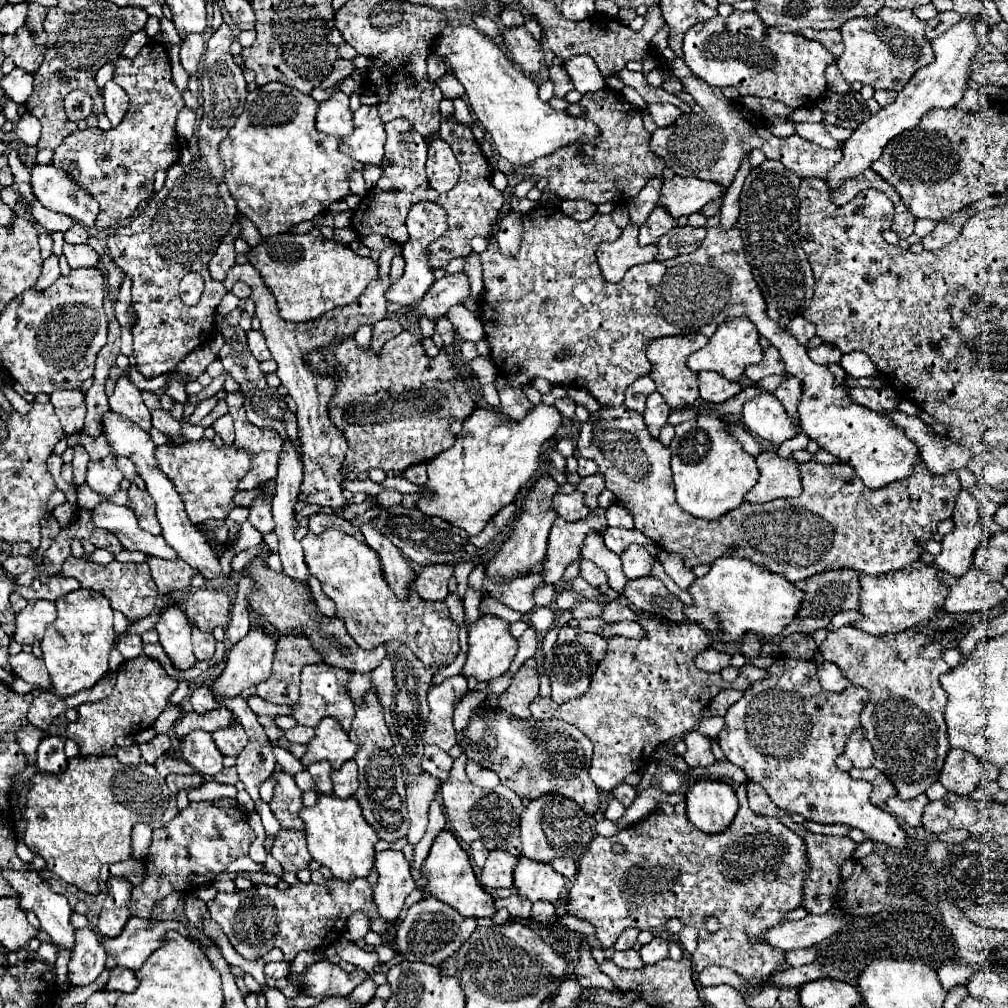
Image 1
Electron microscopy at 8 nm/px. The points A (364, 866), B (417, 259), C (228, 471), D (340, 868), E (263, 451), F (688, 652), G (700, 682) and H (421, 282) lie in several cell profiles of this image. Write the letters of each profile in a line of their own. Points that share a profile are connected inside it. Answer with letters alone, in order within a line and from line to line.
A D
B H
C
E
F G

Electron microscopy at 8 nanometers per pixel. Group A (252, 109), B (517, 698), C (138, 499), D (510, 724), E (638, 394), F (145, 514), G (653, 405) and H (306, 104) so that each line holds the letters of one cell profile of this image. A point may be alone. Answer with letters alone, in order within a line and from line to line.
A H
B
C F
D
E
G

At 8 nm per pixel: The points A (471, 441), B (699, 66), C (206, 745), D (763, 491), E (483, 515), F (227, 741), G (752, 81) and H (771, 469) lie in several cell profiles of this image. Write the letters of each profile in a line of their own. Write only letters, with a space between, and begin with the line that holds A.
A E
B G
C
D H
F

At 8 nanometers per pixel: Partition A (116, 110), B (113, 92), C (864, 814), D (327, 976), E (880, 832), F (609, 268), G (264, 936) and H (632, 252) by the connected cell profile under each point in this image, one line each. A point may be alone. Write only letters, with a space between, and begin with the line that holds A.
A B
C E
D
F H
G

